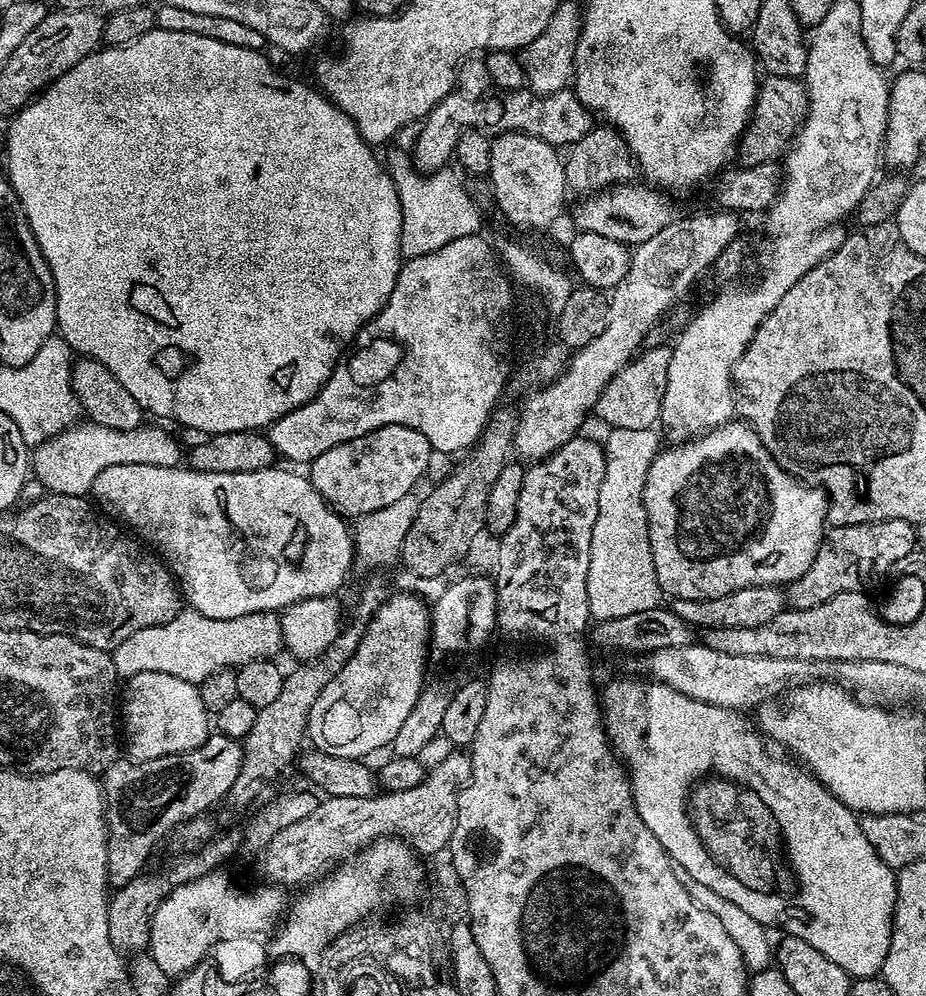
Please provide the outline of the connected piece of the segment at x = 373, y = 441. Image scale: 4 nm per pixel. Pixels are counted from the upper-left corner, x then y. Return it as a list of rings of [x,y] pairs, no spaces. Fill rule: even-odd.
[[[382,426],[362,438],[330,446],[330,450],[312,461],[310,479],[314,490],[335,512],[345,518],[359,518],[409,495],[432,459],[430,442],[418,430],[410,430],[410,426]]]

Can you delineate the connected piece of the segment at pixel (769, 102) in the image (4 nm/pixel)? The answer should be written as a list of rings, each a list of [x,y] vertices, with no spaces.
[[[765,75],[756,89],[756,105],[752,117],[738,141],[738,160],[741,165],[776,162],[788,151],[804,117],[808,115],[808,89],[803,79]]]

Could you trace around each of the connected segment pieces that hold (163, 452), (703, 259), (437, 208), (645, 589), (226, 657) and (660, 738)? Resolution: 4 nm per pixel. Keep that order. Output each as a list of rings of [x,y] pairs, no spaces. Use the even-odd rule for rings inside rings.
[[[77,422],[64,432],[60,432],[54,438],[50,438],[46,443],[35,445],[34,451],[30,456],[30,472],[35,480],[40,483],[41,489],[47,490],[49,493],[57,492],[58,494],[66,494],[67,496],[87,497],[94,486],[94,478],[98,478],[98,474],[102,474],[102,470],[106,470],[106,466],[166,466],[167,468],[175,468],[181,463],[181,460],[182,452],[180,456],[179,442],[164,428],[148,428],[148,426],[141,426],[127,432],[126,430],[111,429],[109,426],[102,426],[91,422]]]
[[[715,210],[716,212],[702,212],[698,216],[688,216],[685,220],[676,218],[664,230],[660,230],[654,238],[637,244],[632,252],[632,261],[628,267],[626,278],[618,282],[618,286],[611,289],[608,296],[608,313],[606,314],[606,330],[594,338],[594,342],[586,342],[586,346],[575,349],[571,353],[568,365],[556,380],[552,380],[543,388],[537,388],[523,397],[524,405],[518,408],[516,422],[516,439],[514,452],[524,462],[544,460],[554,454],[566,442],[581,431],[584,419],[595,409],[602,390],[606,390],[608,383],[614,379],[641,351],[648,331],[660,320],[660,315],[703,274],[711,269],[716,259],[726,250],[732,240],[737,239],[740,233],[741,218],[735,211]]]
[[[391,148],[387,149],[386,167],[396,184],[402,210],[401,257],[430,254],[456,238],[474,236],[481,231],[480,212],[463,182],[451,172],[451,167],[425,174],[413,166],[411,155],[405,149],[403,152],[400,148]]]
[[[655,427],[646,430],[622,430],[613,428],[603,441],[606,470],[602,474],[602,490],[598,490],[598,518],[594,522],[594,534],[590,542],[590,574],[588,597],[592,620],[626,618],[626,614],[638,614],[638,610],[650,610],[661,603],[660,583],[654,574],[654,558],[650,554],[648,519],[644,505],[646,474],[662,448],[662,436]]]
[[[182,610],[170,622],[162,626],[150,626],[146,630],[138,630],[138,634],[130,634],[126,642],[122,642],[112,652],[112,661],[116,667],[116,675],[127,678],[134,674],[157,672],[158,674],[174,674],[174,678],[182,678],[186,682],[197,686],[210,674],[223,668],[235,669],[237,666],[255,660],[270,660],[279,657],[279,652],[284,648],[284,635],[280,618],[274,612],[255,612],[242,614],[242,618],[226,618],[215,620],[206,618],[200,612]]]
[[[612,680],[602,688],[602,723],[608,734],[608,743],[626,769],[638,818],[642,818],[650,834],[662,842],[662,850],[666,850],[668,859],[675,867],[686,870],[695,881],[702,882],[707,889],[734,902],[760,924],[781,928],[781,933],[802,938],[802,942],[810,942],[814,950],[822,950],[830,962],[838,962],[838,966],[842,966],[849,976],[875,977],[883,969],[884,959],[890,950],[892,915],[896,912],[896,872],[886,866],[886,862],[878,858],[874,846],[866,842],[866,834],[862,834],[857,813],[847,808],[837,796],[832,796],[830,790],[826,790],[826,786],[822,786],[822,782],[807,768],[791,759],[788,761],[780,756],[772,756],[773,749],[766,743],[755,723],[749,717],[748,720],[744,717],[747,715],[743,711],[710,706],[706,702],[686,698],[686,694],[678,694],[678,690],[670,690],[670,686],[665,684],[640,680]]]

